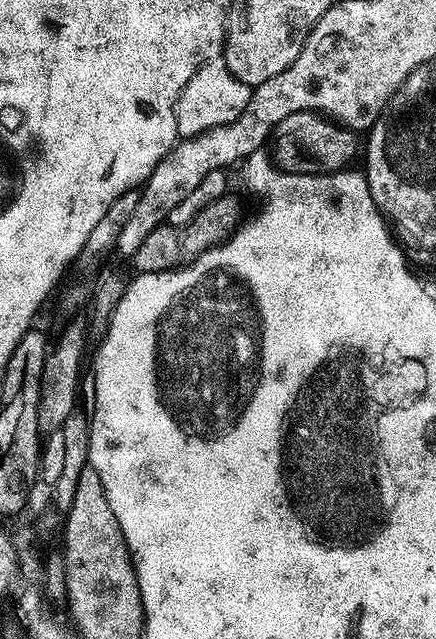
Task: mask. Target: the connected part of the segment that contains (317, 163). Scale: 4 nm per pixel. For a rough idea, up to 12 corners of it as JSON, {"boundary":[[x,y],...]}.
{"boundary":[[322,114],[281,119],[273,145],[288,173],[338,173],[356,134]]}

